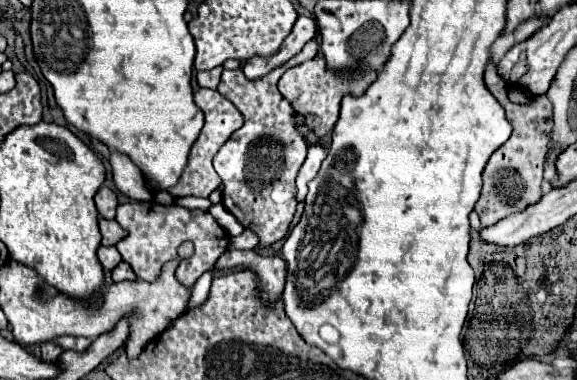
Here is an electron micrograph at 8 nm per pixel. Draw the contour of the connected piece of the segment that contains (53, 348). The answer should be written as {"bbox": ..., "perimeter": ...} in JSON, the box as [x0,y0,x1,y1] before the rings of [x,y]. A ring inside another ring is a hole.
{"bbox":[41,342,63,358],"perimeter":[[[55,342],[41,344],[41,358],[59,358],[63,354],[63,348]]]}

